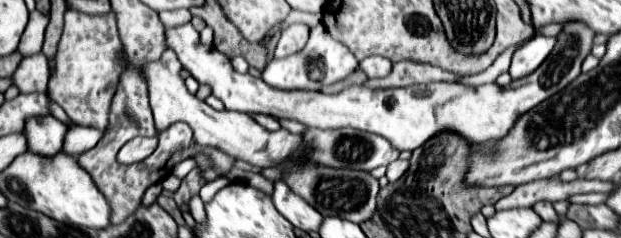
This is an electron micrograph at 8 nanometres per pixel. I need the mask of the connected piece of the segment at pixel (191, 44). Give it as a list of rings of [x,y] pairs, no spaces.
[[[577,21],[565,23],[565,29],[557,37],[553,53],[543,61],[543,65],[535,73],[511,81],[503,89],[491,83],[471,87],[455,81],[435,81],[427,85],[411,85],[399,89],[367,89],[361,85],[353,85],[337,95],[323,95],[321,91],[281,91],[269,87],[259,77],[251,77],[249,73],[237,73],[225,55],[199,41],[199,33],[193,29],[191,23],[167,29],[165,45],[177,53],[181,65],[199,83],[211,85],[213,95],[221,99],[225,109],[229,111],[295,119],[307,127],[317,129],[353,127],[385,137],[397,151],[413,151],[443,131],[457,133],[469,143],[503,137],[521,113],[527,113],[541,101],[559,93],[581,73],[581,63],[591,51],[591,29]]]

